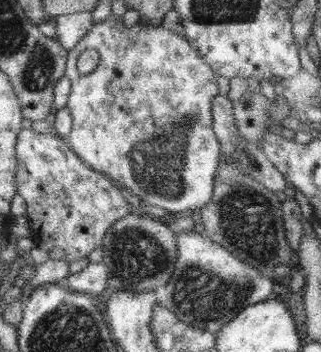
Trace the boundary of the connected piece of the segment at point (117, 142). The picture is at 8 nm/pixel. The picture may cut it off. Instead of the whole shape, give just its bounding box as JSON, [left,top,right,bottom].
[66,16,220,216]

